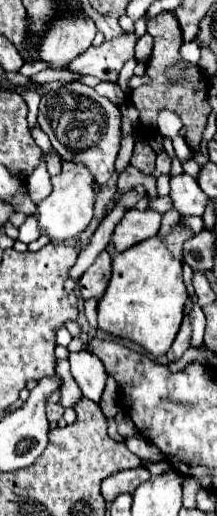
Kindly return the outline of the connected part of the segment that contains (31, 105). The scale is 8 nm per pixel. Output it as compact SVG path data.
M20 91L20 95L24 97L24 101L28 103L28 123L30 123L30 129L34 129L38 125L36 121L36 115L38 115L38 103L40 103L40 95L34 93L34 91Z

